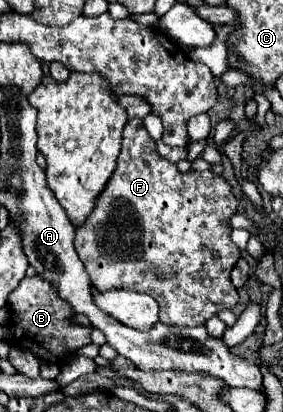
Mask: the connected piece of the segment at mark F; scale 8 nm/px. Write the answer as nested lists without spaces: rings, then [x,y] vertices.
[[[133,117],[127,121],[125,129],[123,129],[123,143],[121,143],[121,155],[117,159],[117,169],[113,171],[109,183],[105,185],[105,189],[101,191],[101,195],[97,197],[97,205],[91,211],[91,215],[85,219],[85,223],[75,227],[75,249],[81,257],[81,261],[85,263],[85,269],[89,271],[91,283],[95,289],[109,291],[109,289],[133,289],[139,293],[147,293],[153,295],[153,299],[159,303],[159,321],[165,325],[187,325],[187,327],[195,327],[195,325],[205,325],[207,319],[215,317],[219,311],[223,309],[233,309],[239,303],[239,293],[235,289],[235,285],[231,283],[231,269],[237,265],[237,261],[241,259],[241,249],[231,241],[231,231],[233,227],[229,225],[231,215],[237,213],[237,197],[231,191],[231,185],[225,181],[225,177],[213,173],[213,171],[187,171],[181,173],[175,163],[163,159],[157,153],[157,143],[155,139],[149,137],[147,129],[143,127],[143,119],[141,117]]]

